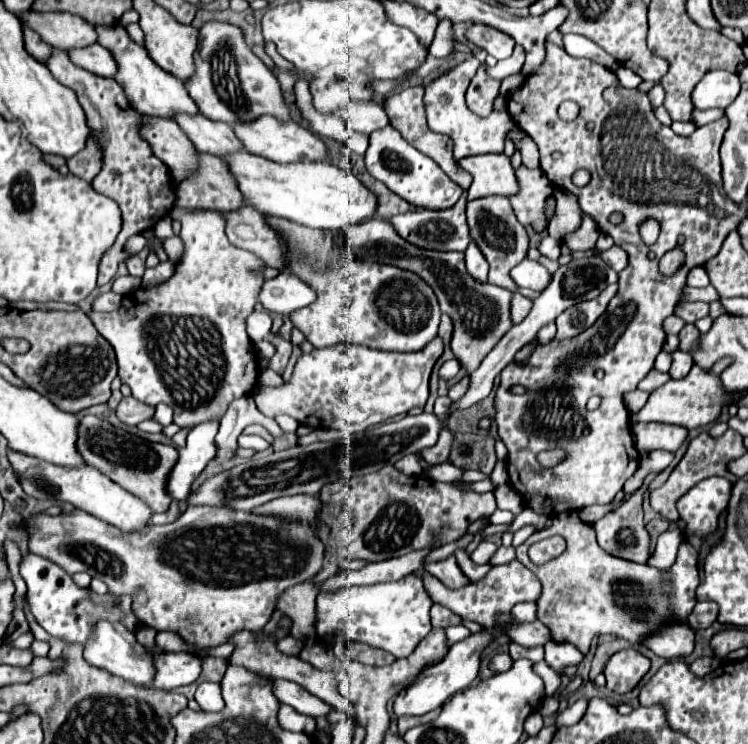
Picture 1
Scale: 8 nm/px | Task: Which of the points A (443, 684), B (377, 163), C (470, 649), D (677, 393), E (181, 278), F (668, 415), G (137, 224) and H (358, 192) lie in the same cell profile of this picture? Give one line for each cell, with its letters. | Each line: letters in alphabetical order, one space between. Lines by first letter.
A C
B
D F
E
G
H

